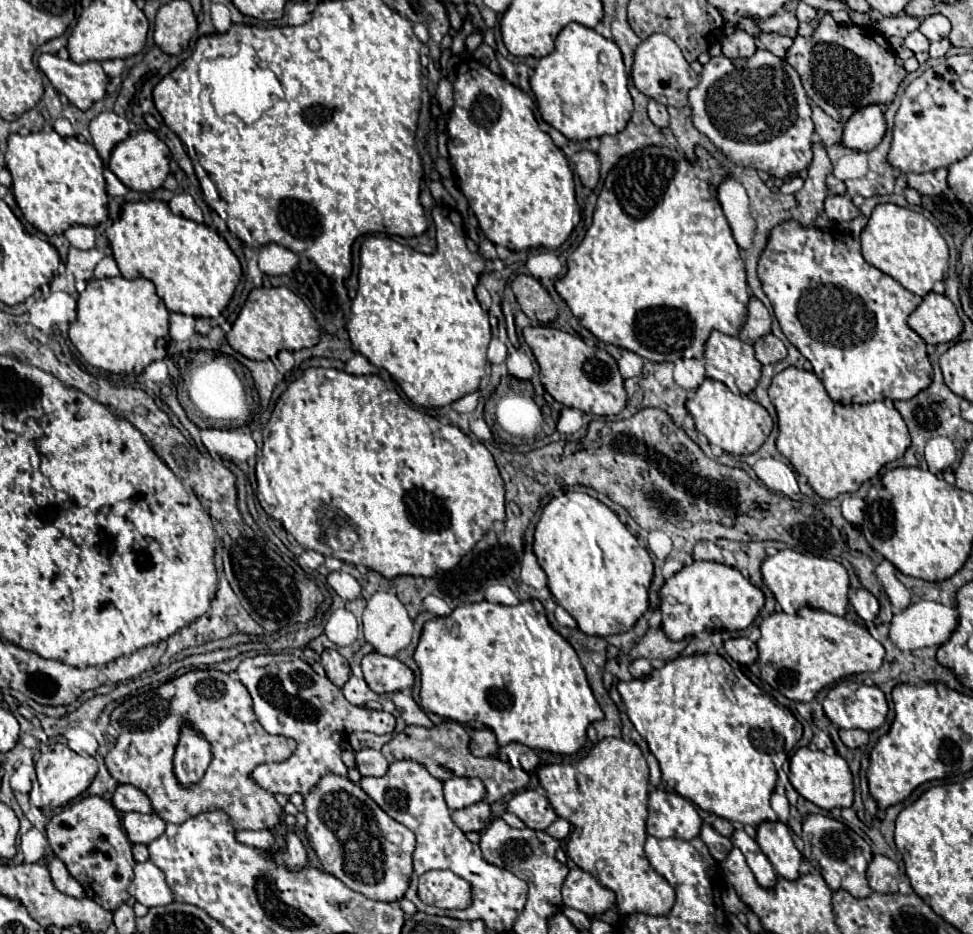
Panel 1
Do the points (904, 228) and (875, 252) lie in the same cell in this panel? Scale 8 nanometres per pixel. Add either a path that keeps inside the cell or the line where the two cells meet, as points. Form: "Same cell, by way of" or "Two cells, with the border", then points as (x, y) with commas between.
Same cell, by way of (890, 250)

